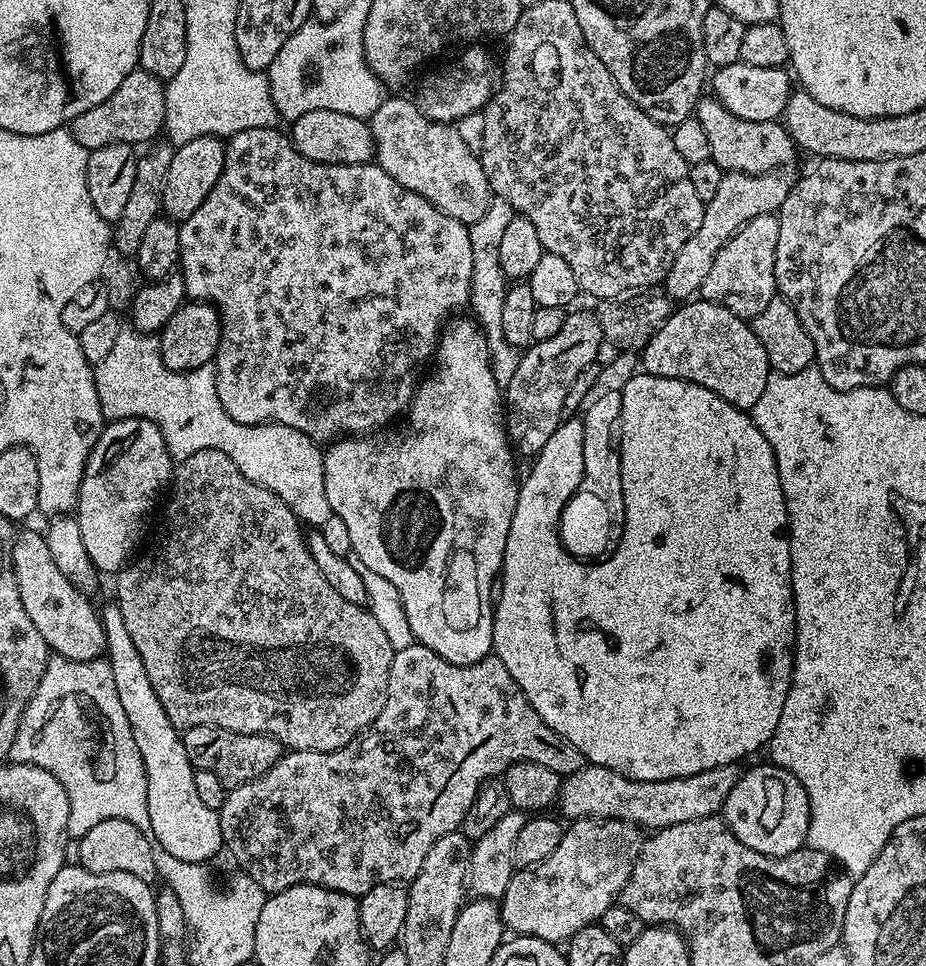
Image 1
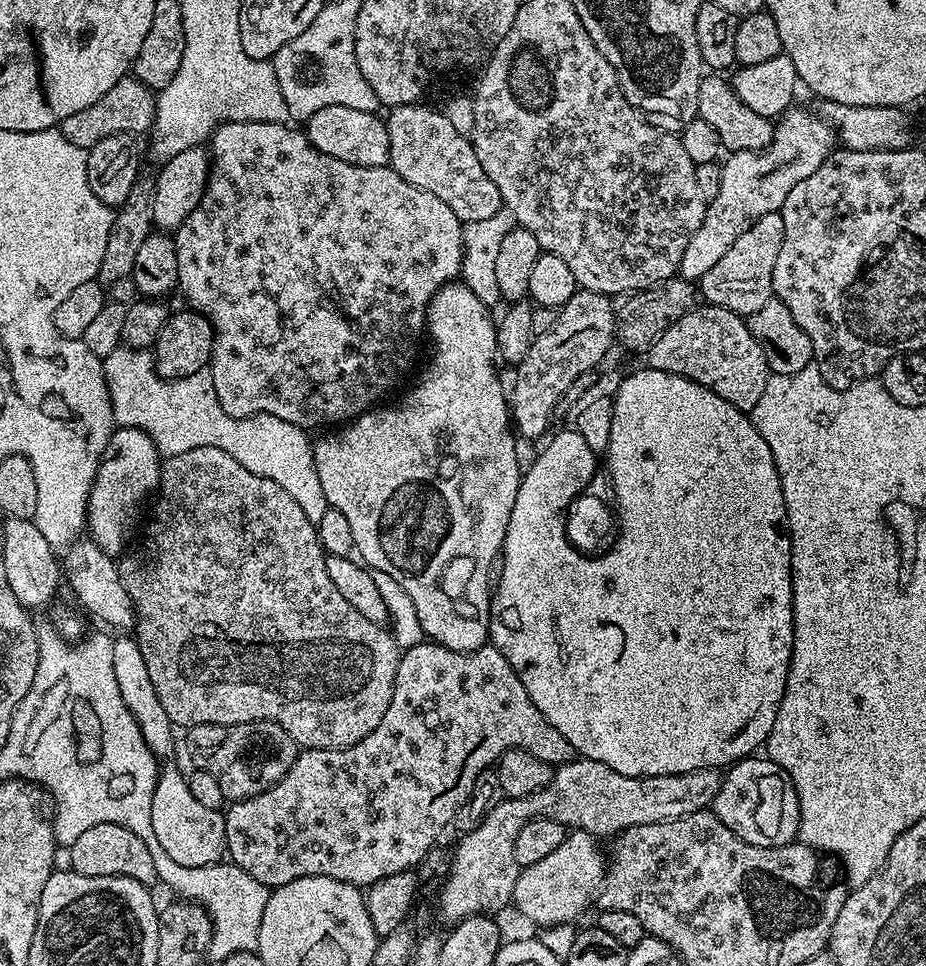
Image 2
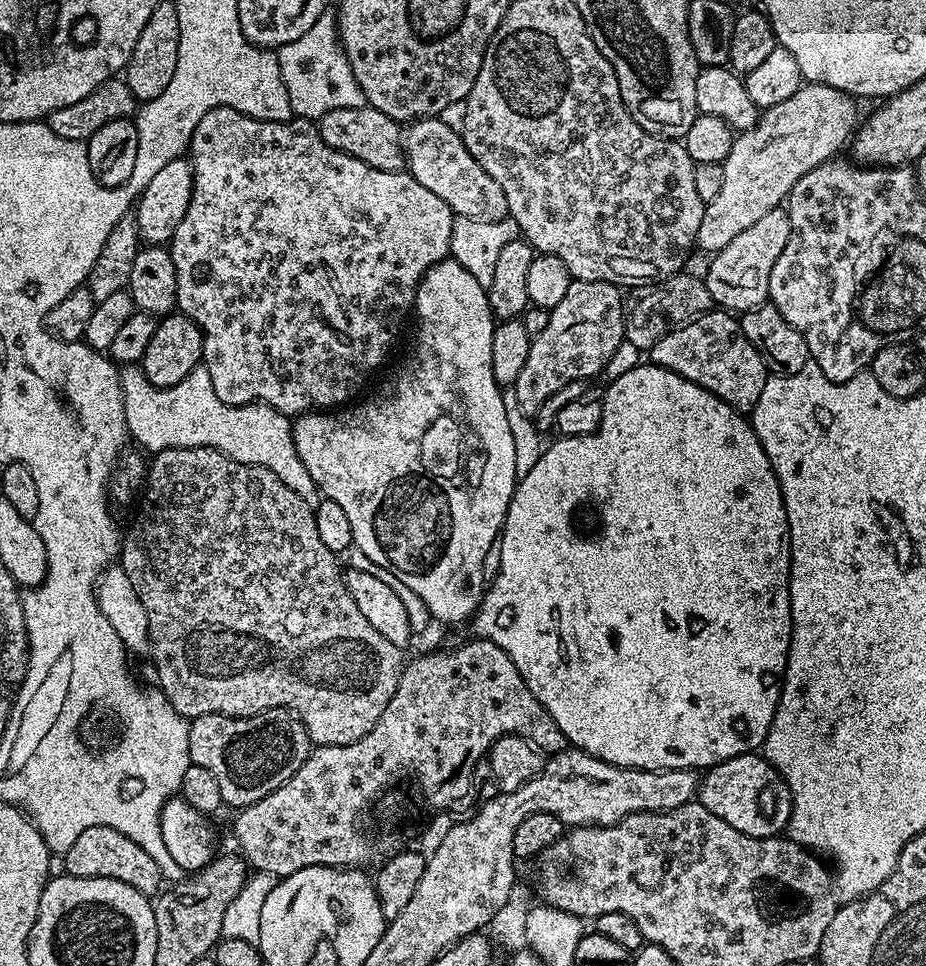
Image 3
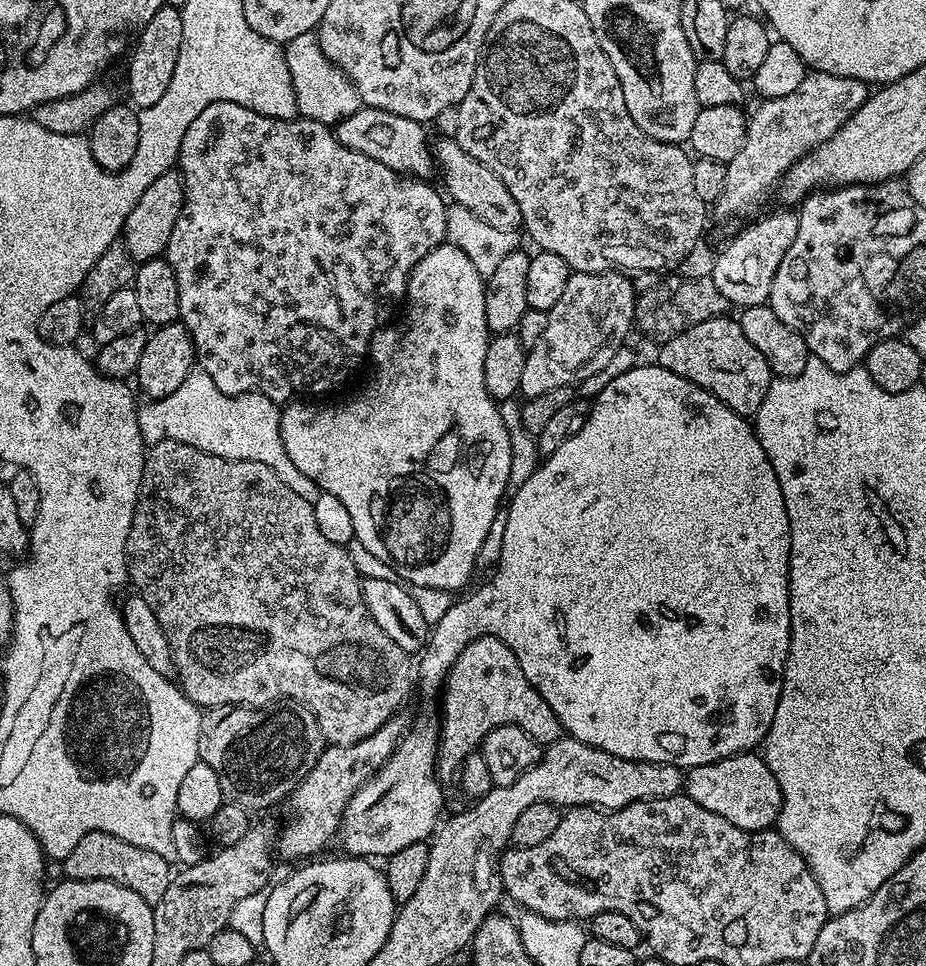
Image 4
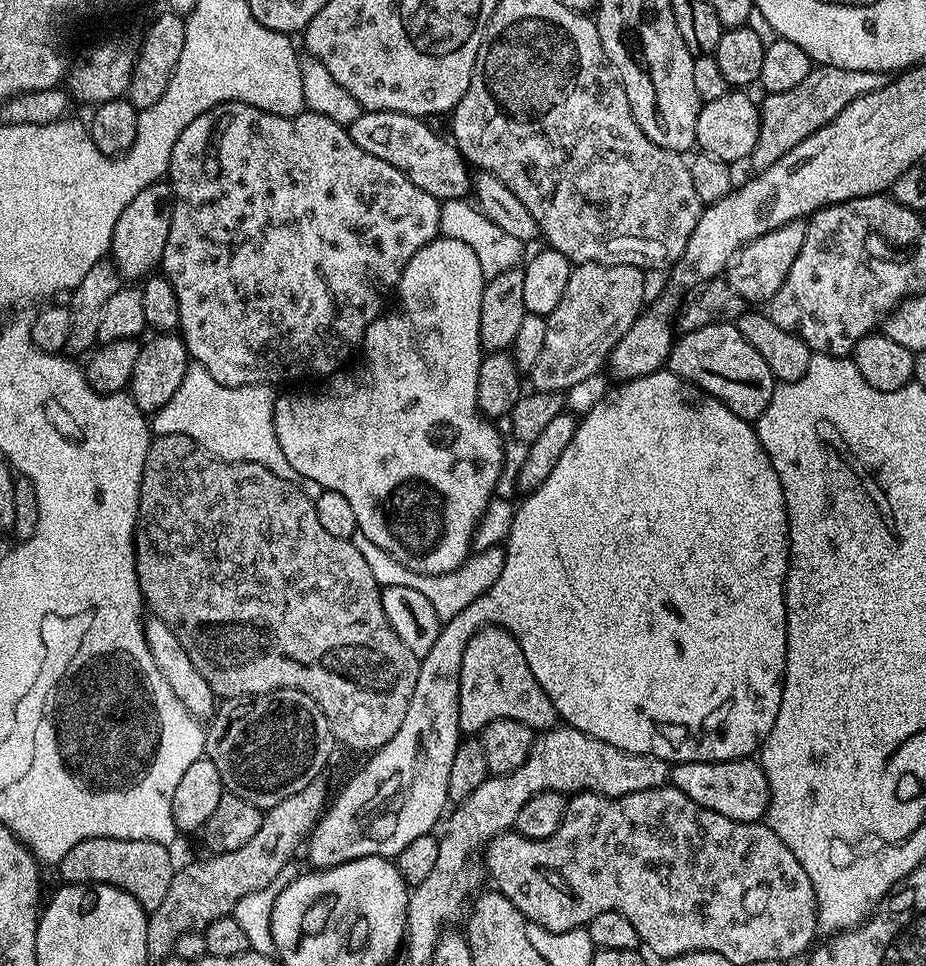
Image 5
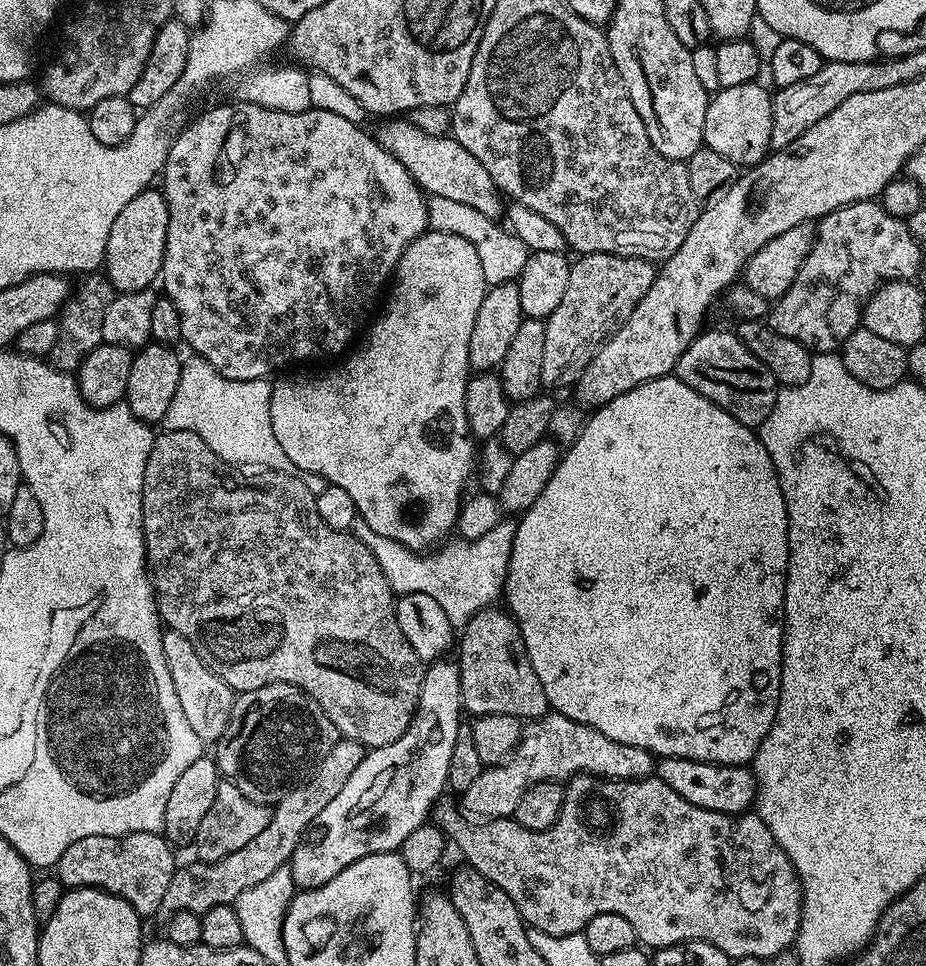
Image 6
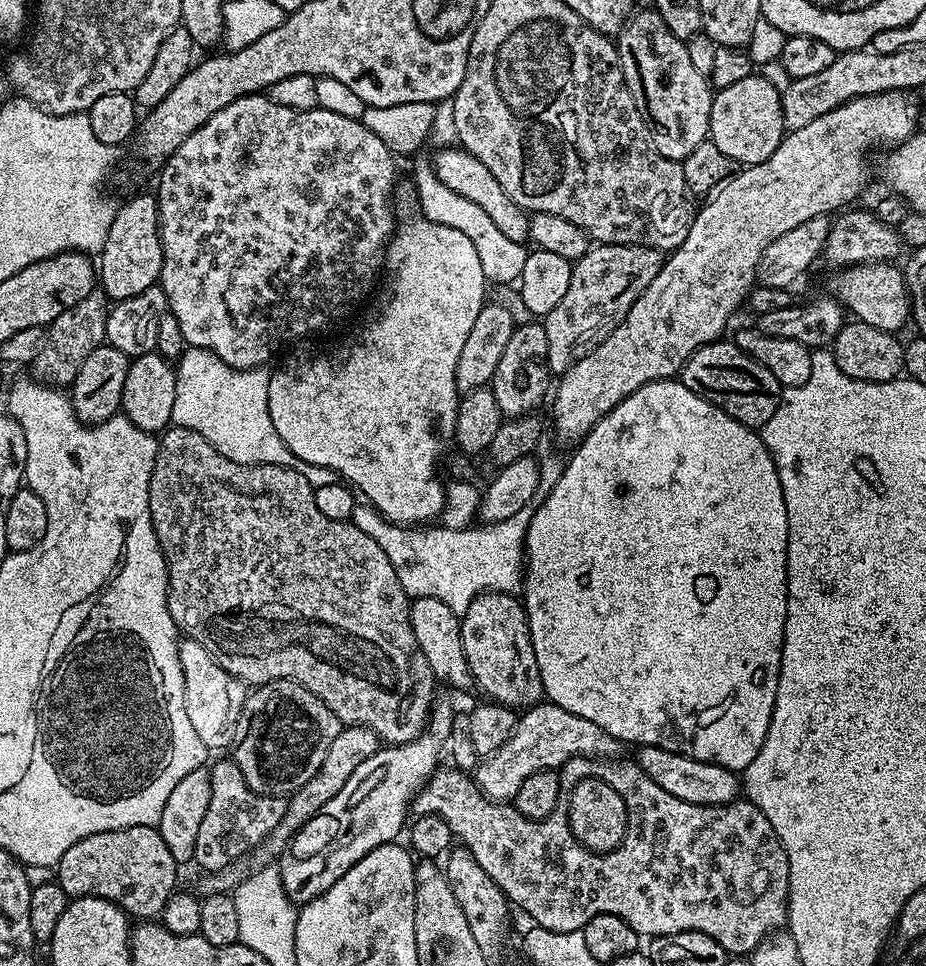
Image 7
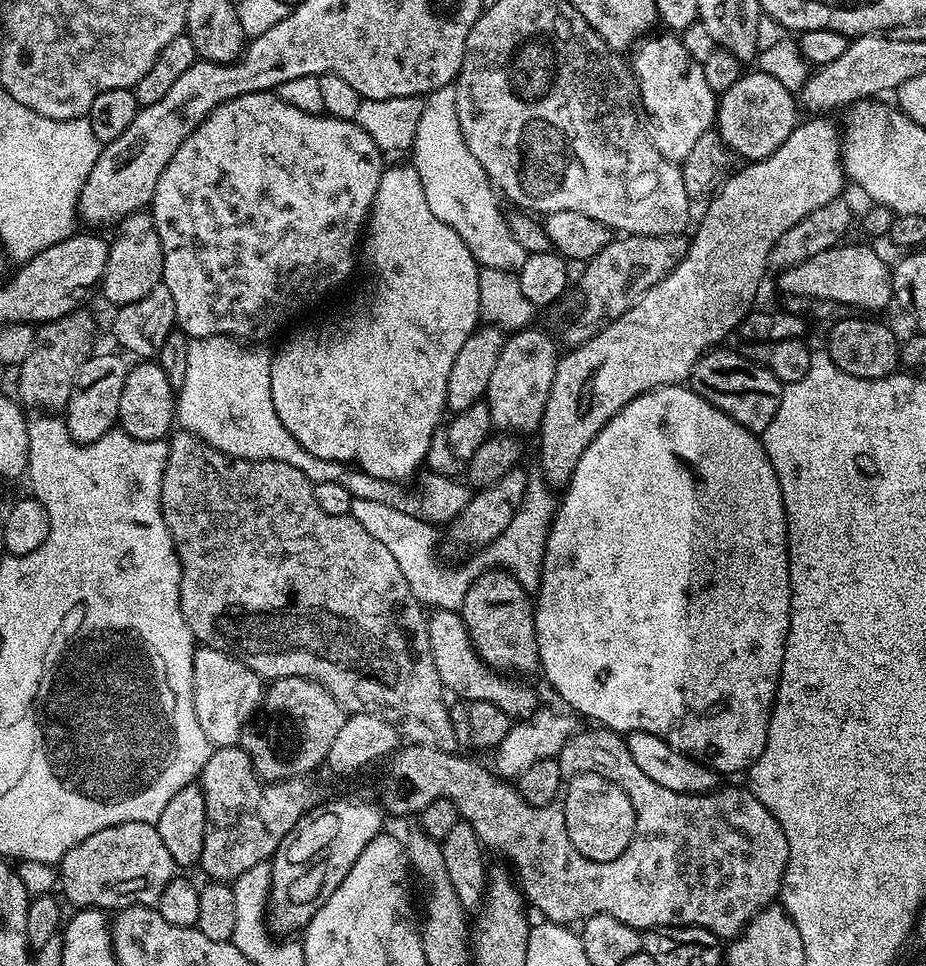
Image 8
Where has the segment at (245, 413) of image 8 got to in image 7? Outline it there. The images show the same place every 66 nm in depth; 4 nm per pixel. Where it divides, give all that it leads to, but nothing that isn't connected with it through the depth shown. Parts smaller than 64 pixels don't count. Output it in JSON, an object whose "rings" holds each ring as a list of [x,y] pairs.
{"rings":[[[185,347],[183,355],[180,356],[175,365],[176,389],[174,390],[174,414],[172,424],[177,428],[194,430],[218,450],[230,462],[239,464],[273,464],[274,466],[286,466],[298,470],[306,482],[310,482],[313,489],[326,486],[327,483],[334,483],[338,480],[334,470],[326,470],[322,466],[314,466],[302,462],[278,438],[278,430],[274,430],[274,421],[270,418],[270,406],[268,405],[268,378],[270,375],[267,367],[262,368],[231,368],[222,362],[222,358],[215,356],[205,348]]]}

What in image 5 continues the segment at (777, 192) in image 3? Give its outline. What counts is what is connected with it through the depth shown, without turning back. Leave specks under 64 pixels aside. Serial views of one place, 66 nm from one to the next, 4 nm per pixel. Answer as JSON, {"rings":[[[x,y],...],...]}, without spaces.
{"rings":[[[816,66],[813,67],[809,76],[802,78],[802,82],[798,82],[798,86],[794,86],[794,90],[767,93],[763,97],[765,99],[764,104],[762,100],[762,103],[759,105],[760,129],[758,130],[758,140],[750,157],[750,164],[753,164],[753,169],[768,168],[774,162],[778,162],[778,158],[782,158],[782,154],[794,150],[794,146],[798,146],[798,142],[810,138],[810,134],[814,134],[814,130],[818,130],[824,124],[830,123],[850,102],[854,102],[854,98],[858,98],[862,94],[870,94],[874,90],[886,86],[889,79],[889,73],[886,72],[842,70],[841,68]]]}

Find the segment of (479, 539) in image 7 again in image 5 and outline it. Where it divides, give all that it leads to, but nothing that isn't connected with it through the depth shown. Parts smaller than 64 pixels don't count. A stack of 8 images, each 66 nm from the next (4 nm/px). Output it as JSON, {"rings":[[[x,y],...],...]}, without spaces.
{"rings":[[[357,535],[354,543],[370,566],[377,584],[384,588],[406,586],[418,590],[418,594],[424,595],[430,602],[430,606],[434,608],[434,614],[438,614],[441,622],[454,618],[454,614],[458,614],[458,610],[466,610],[466,606],[470,606],[470,602],[474,602],[474,598],[486,594],[490,590],[490,586],[494,586],[494,582],[498,582],[498,574],[502,574],[504,565],[503,547],[497,546],[484,551],[473,551],[468,559],[460,563],[452,572],[437,576],[423,576],[402,566],[394,558],[390,558],[390,554],[386,554],[386,550],[382,550],[378,546],[374,546],[374,542],[370,542],[370,538]]]}

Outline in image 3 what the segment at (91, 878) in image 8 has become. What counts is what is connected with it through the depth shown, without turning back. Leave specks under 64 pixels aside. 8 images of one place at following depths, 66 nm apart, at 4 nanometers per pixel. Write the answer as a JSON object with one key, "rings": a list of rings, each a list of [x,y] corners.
{"rings":[[[90,826],[90,830],[82,830],[82,834],[78,834],[74,846],[70,846],[70,850],[66,850],[63,855],[69,876],[110,878],[126,882],[149,898],[155,897],[161,891],[162,877],[158,862],[154,862],[154,858],[150,858],[150,854],[146,854],[146,850],[138,846],[138,842],[130,842],[130,838],[126,838],[126,834],[122,834],[119,828]]]}

